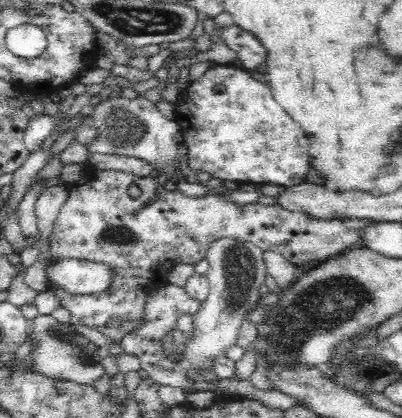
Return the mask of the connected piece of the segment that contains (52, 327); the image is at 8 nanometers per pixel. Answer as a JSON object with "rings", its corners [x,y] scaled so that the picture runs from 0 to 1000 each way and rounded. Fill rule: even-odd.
{"rings":[[[95,754],[87,766],[77,766],[77,775],[82,778],[77,809],[87,818],[87,847],[82,847],[87,890],[122,904],[182,911],[192,919],[231,919],[266,895],[254,871],[254,856],[244,847],[244,828],[216,813],[214,806],[197,804],[177,785],[177,773],[152,773],[127,754]]]}

